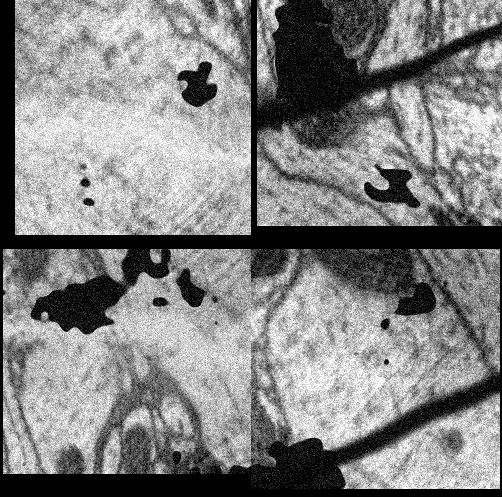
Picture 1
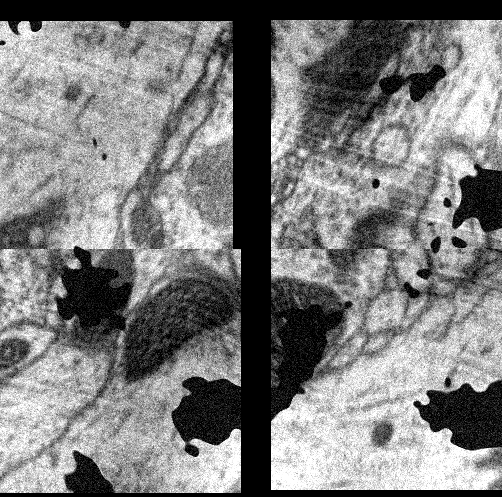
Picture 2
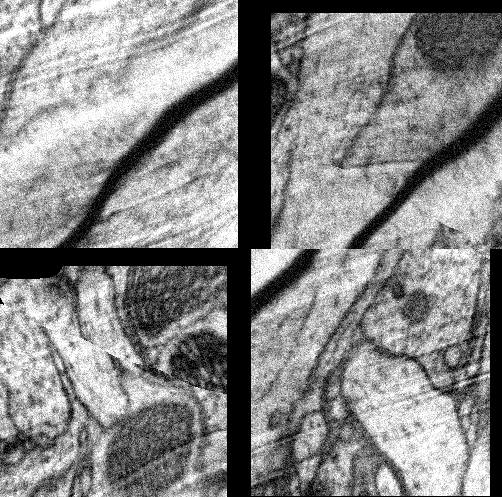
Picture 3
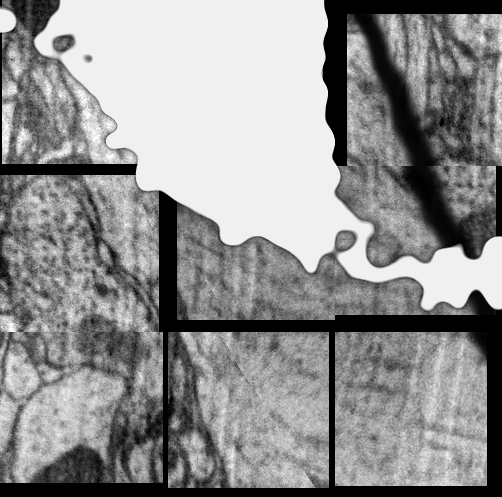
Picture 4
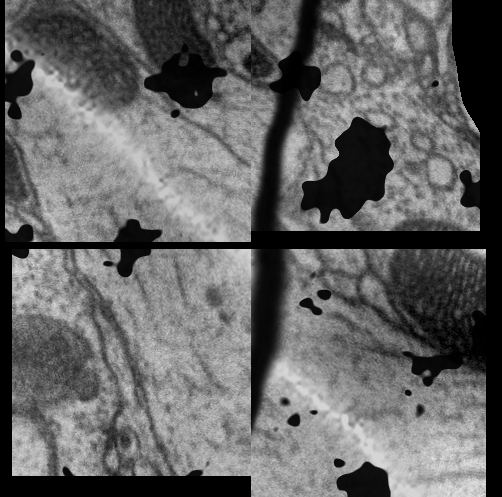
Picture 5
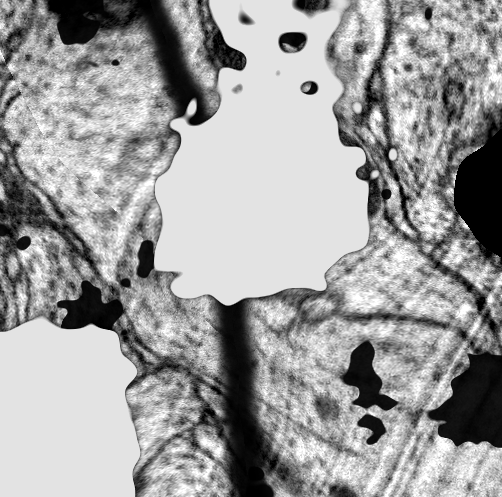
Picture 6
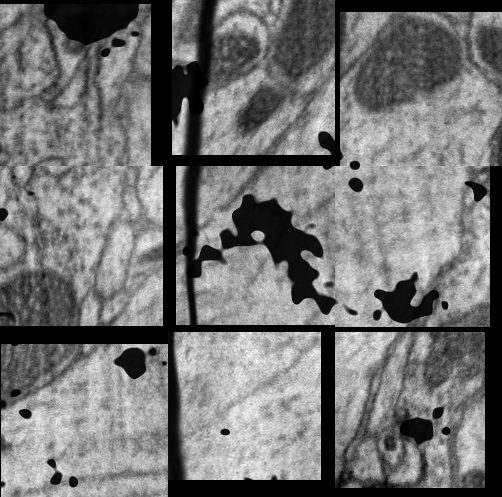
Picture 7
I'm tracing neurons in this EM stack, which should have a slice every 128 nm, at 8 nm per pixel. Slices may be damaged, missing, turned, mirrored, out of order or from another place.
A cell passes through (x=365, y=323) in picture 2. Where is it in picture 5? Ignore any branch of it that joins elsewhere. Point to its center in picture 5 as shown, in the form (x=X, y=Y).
(x=344, y=253)

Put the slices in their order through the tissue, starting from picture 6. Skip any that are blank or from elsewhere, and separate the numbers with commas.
6, 3, 1, 4, 7, 5, 2

